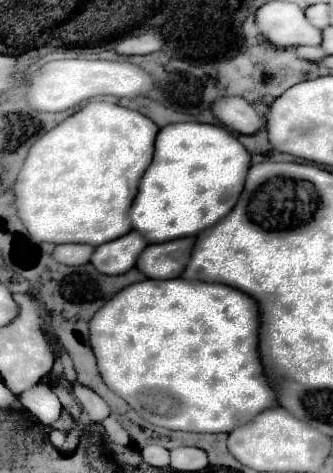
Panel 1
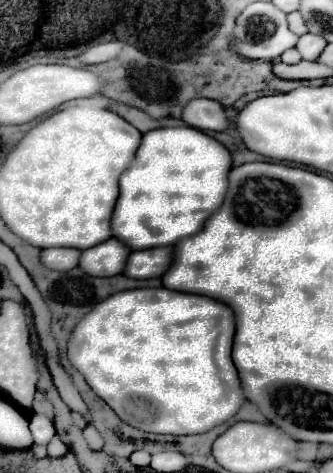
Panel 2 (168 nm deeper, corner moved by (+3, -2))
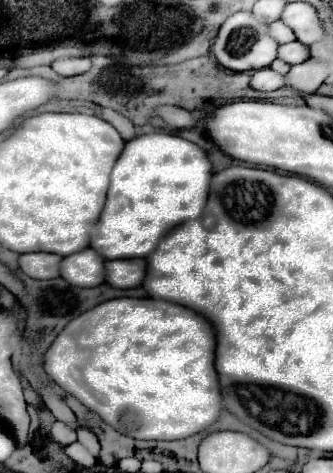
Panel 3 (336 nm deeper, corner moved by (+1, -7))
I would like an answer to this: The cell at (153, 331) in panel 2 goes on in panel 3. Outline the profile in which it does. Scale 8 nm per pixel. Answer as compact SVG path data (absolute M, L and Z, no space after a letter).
M114 298L98 304L90 312L84 312L82 316L78 316L78 320L72 320L62 330L62 334L58 334L58 338L54 340L54 344L44 356L44 370L66 394L72 394L74 398L78 398L86 408L94 410L106 424L110 424L118 432L132 436L136 440L182 440L208 428L224 412L218 372L214 368L214 346L216 346L216 336L214 336L212 324L204 316L200 316L198 312L186 306L180 306L168 300L158 300L158 298Z

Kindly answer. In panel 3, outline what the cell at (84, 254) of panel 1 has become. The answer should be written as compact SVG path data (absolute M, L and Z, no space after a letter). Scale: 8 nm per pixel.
M36 252L36 254L22 254L20 256L20 268L36 280L52 280L60 276L60 262L62 256L58 254L46 254L46 252Z

